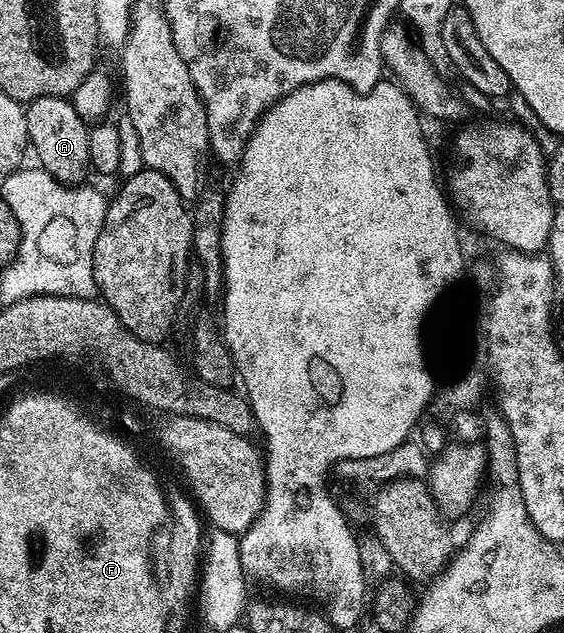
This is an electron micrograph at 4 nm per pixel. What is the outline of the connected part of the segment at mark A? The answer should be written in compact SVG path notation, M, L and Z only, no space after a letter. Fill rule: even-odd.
M41 97L25 106L27 135L32 153L38 156L37 164L51 173L55 181L64 185L77 186L78 181L90 169L88 139L90 130L87 122L76 111L73 100L64 97Z

